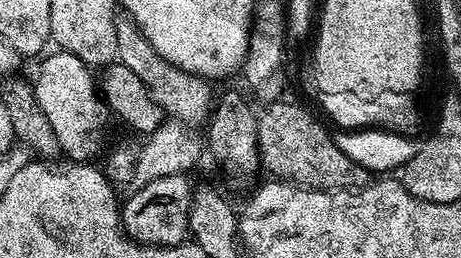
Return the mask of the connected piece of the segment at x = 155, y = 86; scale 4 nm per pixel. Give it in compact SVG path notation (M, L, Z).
M130 16L116 17L115 27L118 61L123 62L125 68L131 69L140 78L141 84L145 84L145 88L149 88L149 96L157 100L164 115L168 119L184 124L206 123L213 109L213 94L207 91L208 79L185 72L177 68L177 64L169 64L169 60L165 60L165 56L161 56L161 52L157 52L157 48L153 48L149 40L145 40L141 28L137 28L137 24Z

